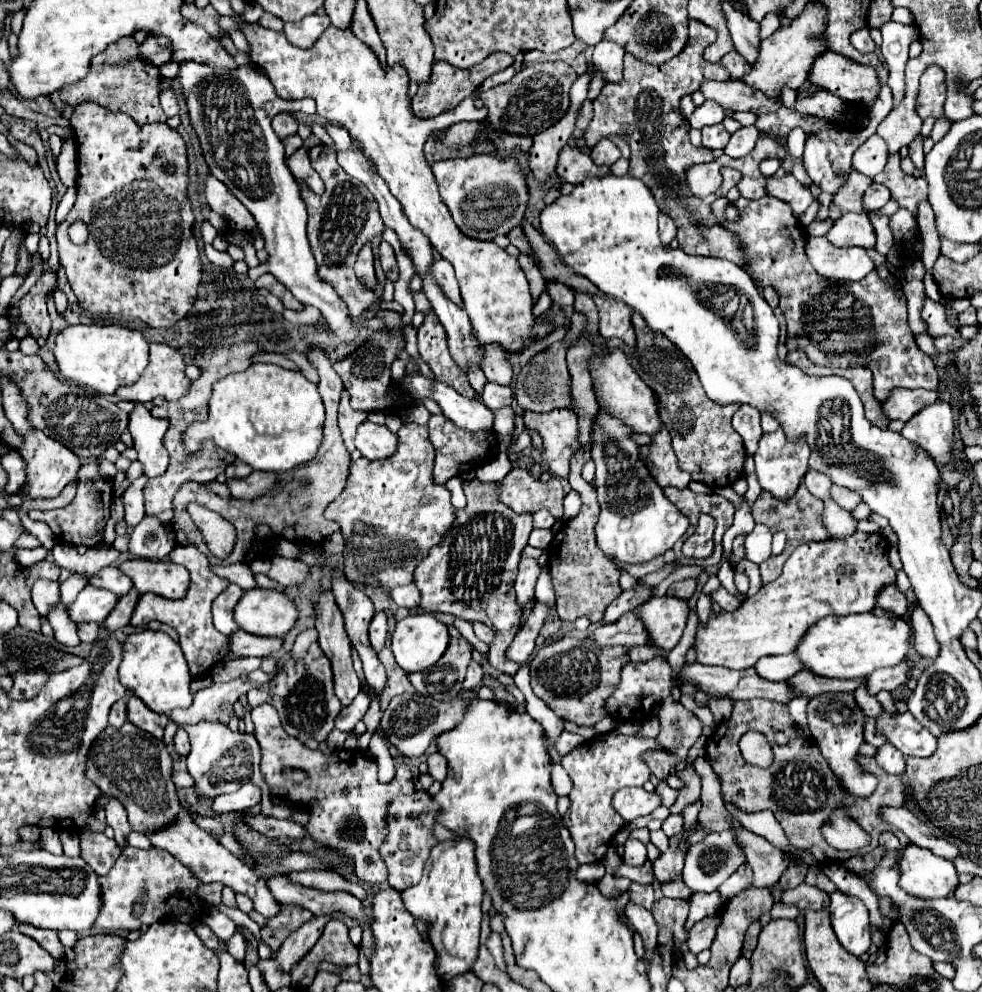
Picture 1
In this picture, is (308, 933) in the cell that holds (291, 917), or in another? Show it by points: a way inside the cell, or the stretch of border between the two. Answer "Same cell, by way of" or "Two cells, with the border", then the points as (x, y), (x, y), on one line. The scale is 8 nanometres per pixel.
Two cells, with the border (274, 954), (279, 951), (287, 936), (290, 936), (297, 928), (309, 922), (314, 915)

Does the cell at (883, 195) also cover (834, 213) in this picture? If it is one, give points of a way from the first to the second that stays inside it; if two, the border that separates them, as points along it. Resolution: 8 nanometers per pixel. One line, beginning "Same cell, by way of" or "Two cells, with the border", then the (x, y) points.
Two cells, with the border (865, 212), (864, 206), (862, 205), (863, 196), (866, 194), (867, 188), (869, 188), (869, 186), (874, 181)

